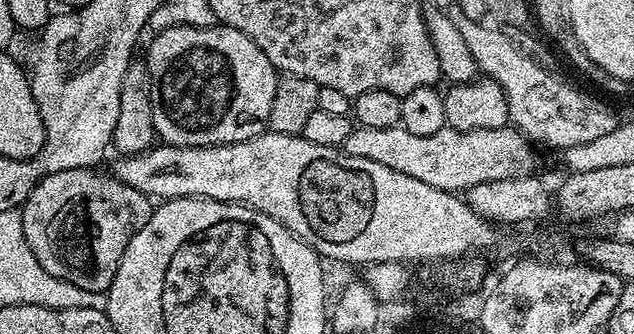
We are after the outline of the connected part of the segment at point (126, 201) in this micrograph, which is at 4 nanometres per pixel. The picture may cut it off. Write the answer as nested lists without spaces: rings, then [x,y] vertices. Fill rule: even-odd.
[[[88,168],[47,174],[35,185],[33,192],[29,192],[27,201],[21,207],[25,240],[29,244],[33,256],[37,256],[37,264],[41,264],[41,268],[45,268],[45,272],[49,272],[58,278],[64,278],[69,284],[77,284],[77,288],[85,288],[89,292],[97,292],[98,294],[104,293],[113,284],[113,276],[117,276],[117,268],[121,264],[121,256],[125,256],[125,248],[129,248],[129,240],[133,236],[137,236],[137,232],[141,228],[145,228],[153,209],[152,199],[148,195],[137,192],[137,188],[129,188],[129,184],[117,180],[110,173],[102,174],[101,171],[102,169],[99,168]]]

